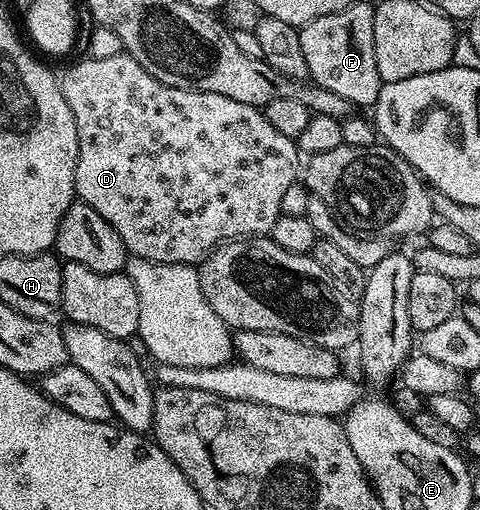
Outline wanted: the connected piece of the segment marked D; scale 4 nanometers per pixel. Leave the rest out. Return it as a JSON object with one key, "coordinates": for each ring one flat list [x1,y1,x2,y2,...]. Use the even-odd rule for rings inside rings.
{"coordinates":[[122,53,115,57,107,57,104,61,98,59,90,59,88,57,82,58,82,63,77,63,74,67,69,67,65,72,60,72,59,82,61,85,61,92,67,101,67,105,71,109,71,113,75,117,75,129,79,137,79,153,77,154,77,164,75,165,75,181,73,182,75,188,75,195,82,203,86,203,95,214,101,219,113,226,113,234,118,239,125,242,125,250,130,256,139,259,150,259,153,263,188,263,190,265,197,265,202,262,210,253,217,250,222,243,230,241,240,241,250,237,265,237,268,236,271,225,275,225,277,218,281,216,281,206,283,205,283,193,287,193,287,189,291,189,293,183,298,182,299,179,299,163,297,167,297,159,299,160,299,152,297,144,292,139,283,137,283,133,279,133,277,129,265,116,264,110,252,107,251,105,243,105,237,101,231,101,227,97,223,97,217,93,207,93,206,91,188,91,187,89,179,89,178,87,168,87,163,85,155,77,151,77,151,73,147,73,147,69,143,69,143,65,139,65,139,61,135,61,128,53]]}

